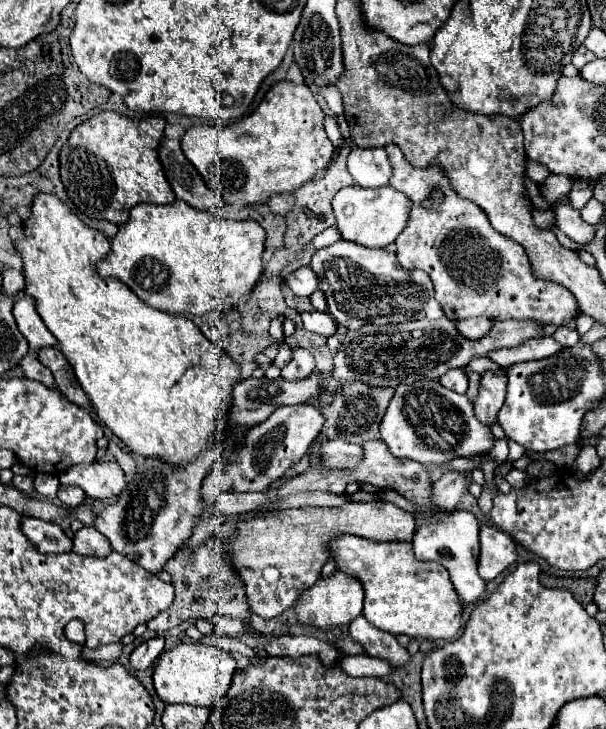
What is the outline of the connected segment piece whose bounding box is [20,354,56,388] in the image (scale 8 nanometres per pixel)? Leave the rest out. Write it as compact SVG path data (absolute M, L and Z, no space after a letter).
M24 356L22 358L22 370L24 370L24 376L26 378L32 378L32 380L38 380L38 382L42 382L44 386L48 386L48 388L56 388L56 384L54 384L54 378L52 378L52 372L44 366L44 364L40 364L38 362L38 358L34 358L34 356Z

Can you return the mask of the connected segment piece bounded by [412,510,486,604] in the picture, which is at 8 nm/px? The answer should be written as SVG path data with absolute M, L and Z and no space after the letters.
M454 510L450 514L450 520L442 520L442 524L420 524L412 540L414 554L418 560L434 560L448 568L454 588L464 604L474 602L486 590L486 582L478 576L478 570L476 570L478 552L480 552L478 530L480 530L480 522L472 512Z

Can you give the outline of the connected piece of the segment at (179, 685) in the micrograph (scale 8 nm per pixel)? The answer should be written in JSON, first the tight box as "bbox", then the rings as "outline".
{"bbox":[154,642,236,708],"outline":[[[200,642],[178,644],[176,648],[162,652],[158,656],[154,670],[154,688],[158,698],[168,704],[212,708],[216,700],[228,692],[234,672],[236,672],[236,660],[232,658],[232,654]]]}

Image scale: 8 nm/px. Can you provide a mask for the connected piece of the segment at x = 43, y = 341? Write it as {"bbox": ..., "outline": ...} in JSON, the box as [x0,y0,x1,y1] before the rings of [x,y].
{"bbox":[12,294,56,350],"outline":[[[20,294],[16,298],[16,302],[14,302],[12,314],[16,318],[18,330],[26,336],[28,346],[32,350],[40,350],[40,348],[46,348],[46,346],[54,346],[56,344],[54,334],[46,328],[46,324],[42,324],[42,318],[38,316],[38,312],[36,312],[34,302],[30,300],[30,296]]]}

